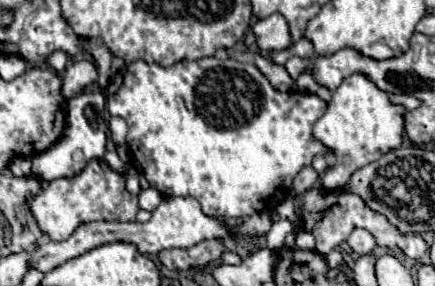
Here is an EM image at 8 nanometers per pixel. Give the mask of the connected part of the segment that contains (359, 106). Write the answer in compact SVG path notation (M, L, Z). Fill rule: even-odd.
M352 74L348 76L338 90L334 92L332 100L328 102L326 114L314 124L314 136L332 148L336 156L336 164L324 172L320 178L326 190L336 190L346 184L354 170L378 160L382 154L398 148L402 144L404 134L404 114L406 108L392 104L390 94L380 90L370 76L366 74Z

